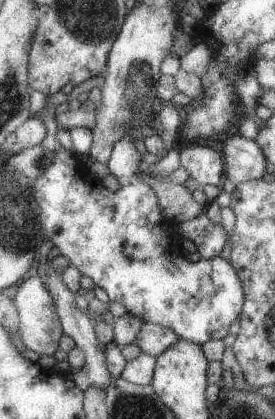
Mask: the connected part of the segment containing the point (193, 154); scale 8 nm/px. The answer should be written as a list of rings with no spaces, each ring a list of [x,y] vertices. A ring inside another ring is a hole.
[[[190,144],[177,151],[179,166],[186,171],[188,177],[198,181],[200,186],[220,185],[224,166],[222,157],[216,150],[203,145]]]

